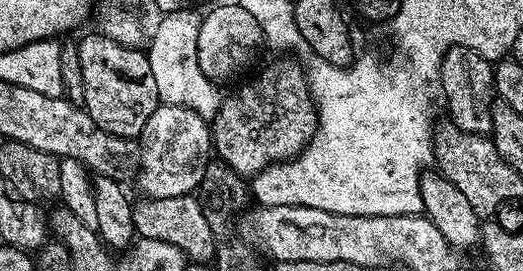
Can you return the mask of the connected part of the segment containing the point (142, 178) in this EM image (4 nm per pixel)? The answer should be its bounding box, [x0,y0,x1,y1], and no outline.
[135,104,213,199]

